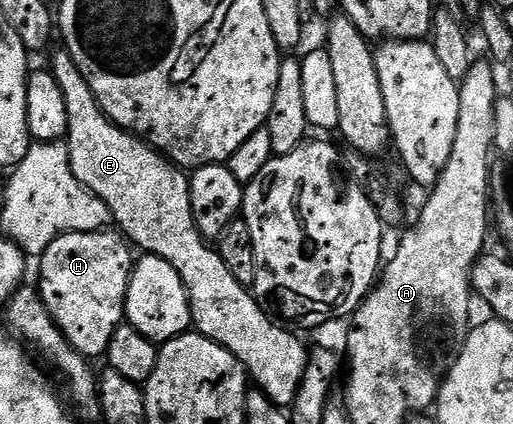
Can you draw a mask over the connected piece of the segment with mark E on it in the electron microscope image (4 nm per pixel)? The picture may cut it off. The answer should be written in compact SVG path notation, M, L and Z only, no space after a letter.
M59 51L52 57L50 72L58 79L58 87L62 87L62 96L66 99L66 115L68 116L68 158L72 164L72 173L102 203L106 203L111 220L116 221L119 232L137 250L145 254L161 257L178 271L182 283L188 292L188 300L192 302L192 323L195 332L203 337L209 337L214 343L226 347L226 351L233 353L244 365L244 372L248 374L251 384L256 385L263 396L268 397L274 404L281 407L291 406L292 400L298 395L298 387L304 378L306 363L308 362L309 346L304 346L291 328L277 323L271 316L264 314L265 306L257 301L255 296L230 275L226 263L222 263L219 252L212 249L209 242L198 231L192 214L190 203L189 178L185 170L175 166L162 153L156 152L146 141L139 136L127 132L113 123L101 111L99 103L93 97L82 71L74 63L74 59L66 51Z

